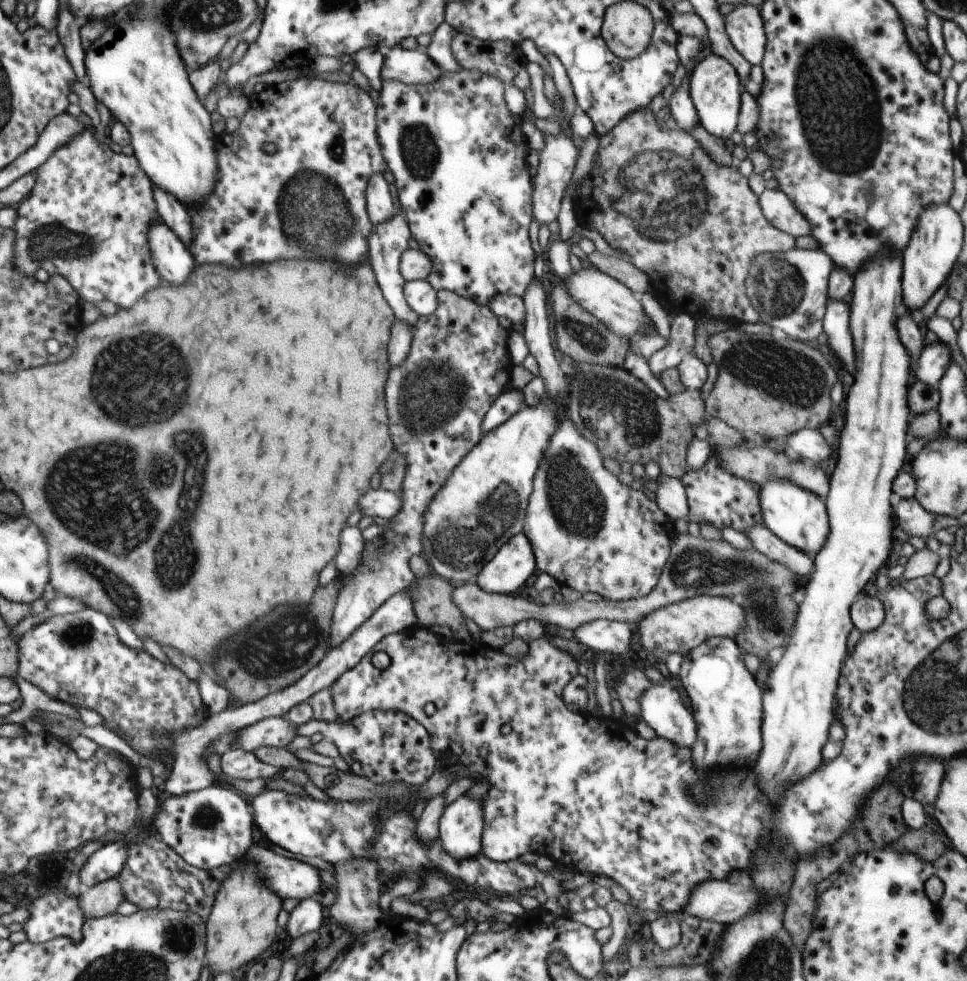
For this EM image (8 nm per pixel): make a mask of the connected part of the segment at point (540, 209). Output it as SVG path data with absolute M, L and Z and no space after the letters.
M558 93L556 100L550 103L553 106L553 115L549 118L554 118L560 122L560 134L553 136L552 134L545 134L544 147L539 151L539 167L535 177L533 178L533 195L532 208L533 215L537 222L541 224L552 224L560 210L560 201L565 195L572 172L576 164L579 152L575 145L574 137L567 133L569 122L565 119L565 102L563 96Z

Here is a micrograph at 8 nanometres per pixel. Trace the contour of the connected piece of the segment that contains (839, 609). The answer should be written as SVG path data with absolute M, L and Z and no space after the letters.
M891 253L890 255L885 255L884 258L876 257L876 260L868 262L866 266L862 266L862 270L858 272L856 276L856 282L854 282L854 292L852 292L852 304L850 304L850 332L854 336L854 352L856 352L856 382L854 386L850 388L848 392L848 398L846 398L846 422L844 422L844 430L840 432L840 444L838 444L838 464L836 464L836 470L834 474L830 476L830 488L829 493L826 497L826 508L829 516L830 523L830 536L824 544L824 548L820 549L816 560L814 563L814 574L811 574L810 580L807 582L805 589L806 595L802 604L799 605L799 611L797 614L795 633L791 636L788 644L785 646L784 654L780 661L772 666L767 684L764 686L764 690L761 691L762 702L763 702L763 719L762 719L762 742L764 742L764 748L760 752L760 762L756 762L754 766L754 774L758 776L758 788L760 792L770 798L770 800L780 800L784 796L784 792L794 786L796 782L804 780L806 776L810 776L818 766L823 762L822 748L824 744L828 742L828 728L833 723L835 718L834 708L835 708L835 692L838 688L839 676L841 673L841 668L843 663L847 658L846 640L848 640L848 634L852 632L855 624L851 619L851 608L853 602L857 599L856 596L864 592L864 586L874 580L880 569L886 567L888 560L891 556L891 544L893 541L893 536L897 528L896 524L892 522L892 506L890 506L890 498L892 498L892 484L894 484L894 478L898 476L898 472L902 470L904 466L904 458L906 458L906 426L908 426L908 404L906 404L906 392L908 392L908 378L910 378L910 370L912 366L910 364L910 358L900 342L900 336L898 336L898 330L896 330L896 320L898 320L898 308L902 306L902 266L903 258L900 253Z

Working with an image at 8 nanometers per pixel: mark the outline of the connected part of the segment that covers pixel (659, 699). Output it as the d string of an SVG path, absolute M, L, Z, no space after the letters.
M668 680L662 685L652 685L639 699L641 706L641 718L646 724L653 728L658 737L665 738L675 745L680 744L682 748L691 748L697 739L698 725L694 720L694 715L686 709L682 698L676 689L670 685Z

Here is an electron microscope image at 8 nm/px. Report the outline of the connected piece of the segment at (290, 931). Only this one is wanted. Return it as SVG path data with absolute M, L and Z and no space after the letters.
M304 899L289 914L287 925L282 931L283 935L292 938L300 938L308 932L316 932L324 922L322 906L315 899Z

